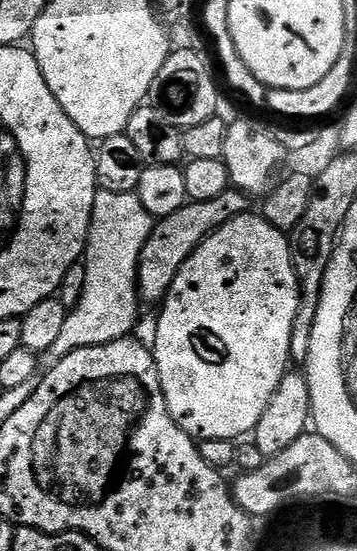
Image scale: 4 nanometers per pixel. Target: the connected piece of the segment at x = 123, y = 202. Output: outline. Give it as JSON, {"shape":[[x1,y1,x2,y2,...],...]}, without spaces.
{"shape":[[96,192,91,216,91,234,85,250,85,287,79,304,68,312,61,336,45,355,48,362,65,359,78,349,113,343,128,336,139,321,139,256,149,239,153,218,141,203,138,192]]}

